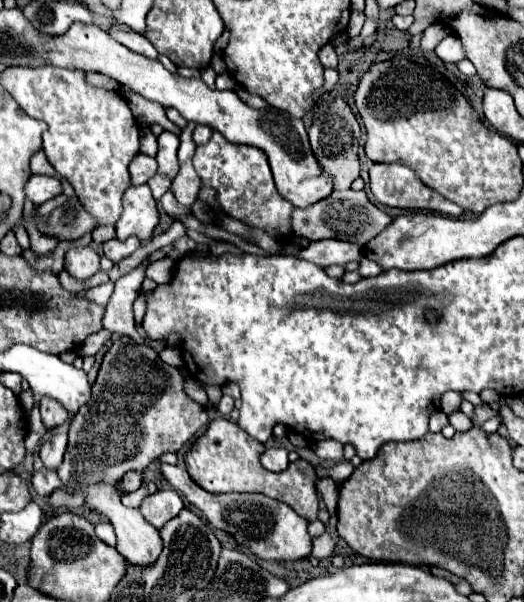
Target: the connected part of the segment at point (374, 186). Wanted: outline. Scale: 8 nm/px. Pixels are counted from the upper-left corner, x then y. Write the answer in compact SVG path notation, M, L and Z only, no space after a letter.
M374 163L370 167L370 189L374 197L388 207L400 207L400 209L420 209L420 211L436 211L448 217L460 217L462 209L442 197L438 191L430 189L428 185L422 183L422 179L404 163Z

